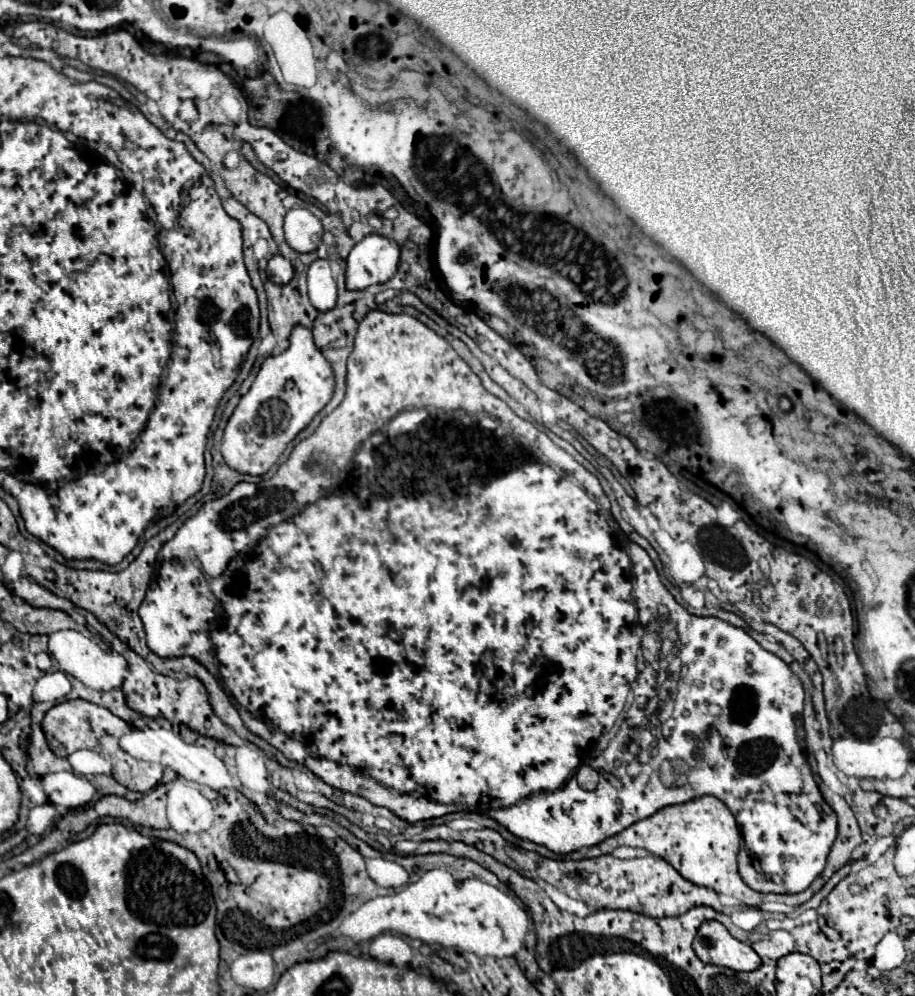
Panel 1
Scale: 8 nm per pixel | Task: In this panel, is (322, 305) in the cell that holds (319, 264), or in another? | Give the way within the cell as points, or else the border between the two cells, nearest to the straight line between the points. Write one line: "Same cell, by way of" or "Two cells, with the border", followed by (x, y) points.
Same cell, by way of (315, 268)

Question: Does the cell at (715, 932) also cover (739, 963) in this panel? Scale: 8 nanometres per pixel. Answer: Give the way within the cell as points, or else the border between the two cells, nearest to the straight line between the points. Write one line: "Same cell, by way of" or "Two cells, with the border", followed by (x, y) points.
Same cell, by way of (732, 952)

